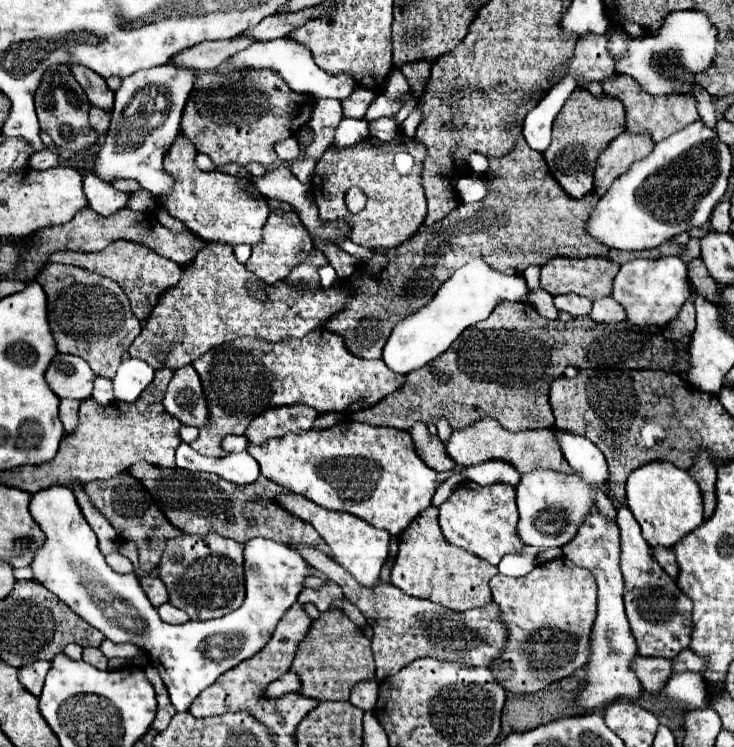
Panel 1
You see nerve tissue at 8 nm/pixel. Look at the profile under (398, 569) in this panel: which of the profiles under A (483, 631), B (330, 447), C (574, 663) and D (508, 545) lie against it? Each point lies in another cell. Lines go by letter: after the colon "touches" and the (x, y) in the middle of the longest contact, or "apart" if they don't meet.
A: touches (435, 601)
B: touches (413, 519)
C: touches (490, 588)
D: touches (460, 547)

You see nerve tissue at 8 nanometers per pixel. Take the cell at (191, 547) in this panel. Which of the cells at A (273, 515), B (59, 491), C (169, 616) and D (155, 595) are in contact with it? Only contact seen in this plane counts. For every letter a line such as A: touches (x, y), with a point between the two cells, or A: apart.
A: touches (215, 533)
B: touches (242, 600)
C: touches (180, 609)
D: touches (163, 583)

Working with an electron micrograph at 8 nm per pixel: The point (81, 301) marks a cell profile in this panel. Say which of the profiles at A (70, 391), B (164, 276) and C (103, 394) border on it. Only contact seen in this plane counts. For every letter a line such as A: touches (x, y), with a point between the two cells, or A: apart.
A: touches (82, 359)
B: touches (119, 286)
C: touches (104, 376)

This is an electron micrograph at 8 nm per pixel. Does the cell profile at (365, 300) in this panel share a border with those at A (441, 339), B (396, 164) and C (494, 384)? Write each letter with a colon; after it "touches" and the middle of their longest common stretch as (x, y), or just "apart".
A: touches (440, 286)
B: touches (402, 243)
C: apart

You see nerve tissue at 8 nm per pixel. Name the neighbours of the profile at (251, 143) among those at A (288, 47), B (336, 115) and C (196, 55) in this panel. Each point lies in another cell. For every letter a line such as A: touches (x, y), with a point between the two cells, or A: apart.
A: touches (273, 72)
B: touches (311, 111)
C: touches (206, 69)

